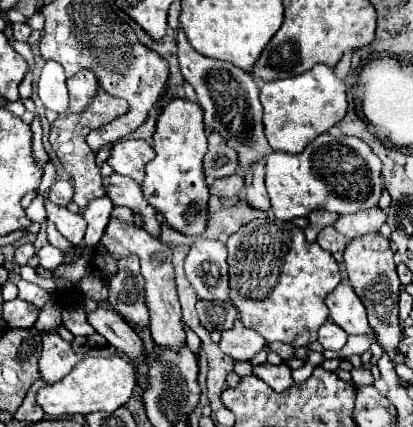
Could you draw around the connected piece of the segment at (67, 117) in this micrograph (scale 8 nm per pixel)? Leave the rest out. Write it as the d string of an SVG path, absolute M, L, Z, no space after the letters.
M99 86L97 96L93 98L93 104L89 108L85 108L83 112L63 112L57 116L55 122L51 122L49 128L49 144L51 150L55 152L55 156L59 158L61 166L65 168L65 172L71 176L71 184L73 184L73 202L79 204L79 208L85 208L91 200L105 196L105 188L103 188L103 178L99 174L99 166L95 164L95 152L91 148L87 148L85 138L91 130L97 130L103 124L109 124L111 120L115 120L117 116L127 114L127 102L121 98L115 98L107 92L103 92L103 88Z

